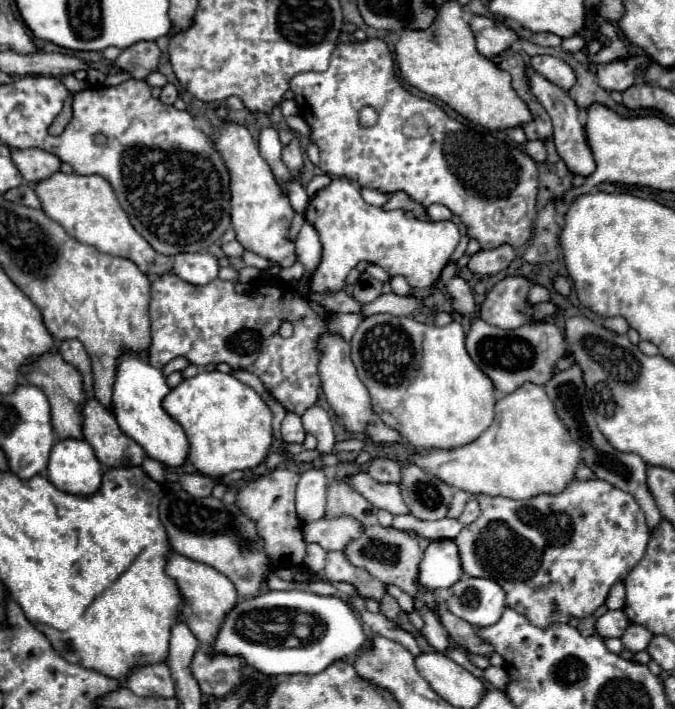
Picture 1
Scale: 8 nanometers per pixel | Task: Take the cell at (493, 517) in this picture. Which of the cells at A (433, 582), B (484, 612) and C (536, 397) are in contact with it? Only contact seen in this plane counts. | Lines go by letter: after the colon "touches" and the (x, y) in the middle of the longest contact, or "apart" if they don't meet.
A: touches (459, 557)
B: touches (492, 580)
C: touches (526, 498)

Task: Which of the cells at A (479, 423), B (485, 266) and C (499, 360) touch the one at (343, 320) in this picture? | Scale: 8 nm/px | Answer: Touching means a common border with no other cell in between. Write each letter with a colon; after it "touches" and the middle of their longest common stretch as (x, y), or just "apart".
A: touches (356, 329)
B: apart
C: apart

